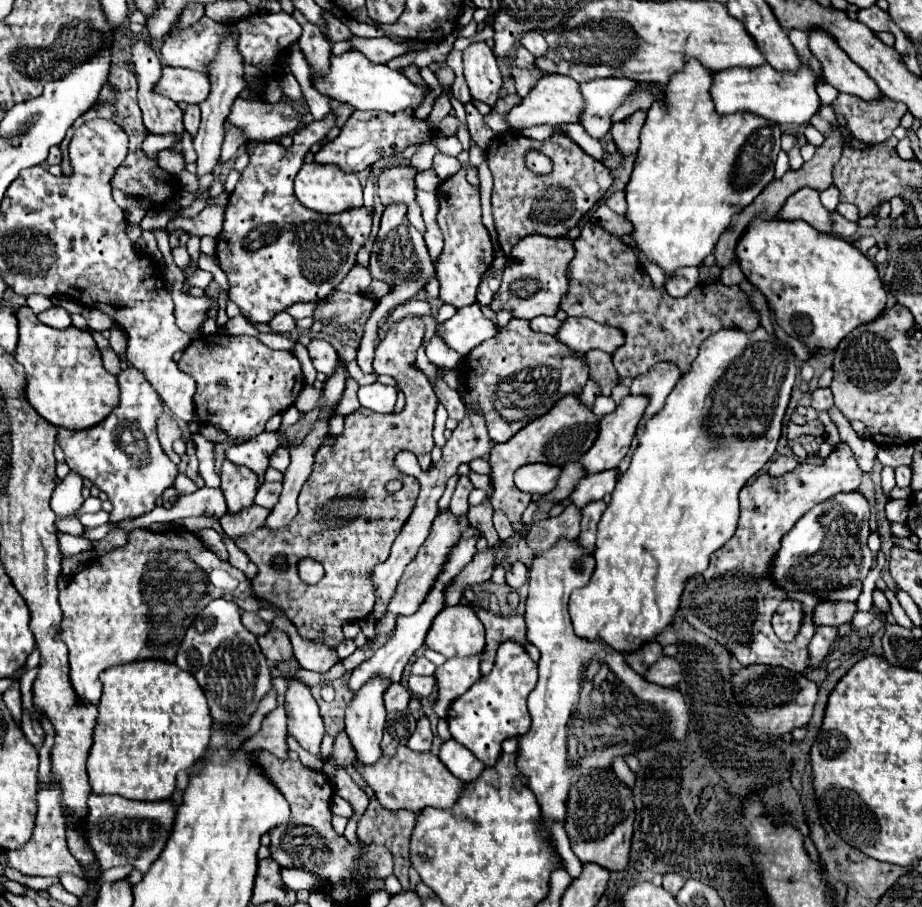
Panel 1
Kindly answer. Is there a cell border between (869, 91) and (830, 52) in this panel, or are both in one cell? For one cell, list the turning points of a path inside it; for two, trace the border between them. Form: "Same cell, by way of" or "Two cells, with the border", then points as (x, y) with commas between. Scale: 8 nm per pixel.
Same cell, by way of (851, 85)

